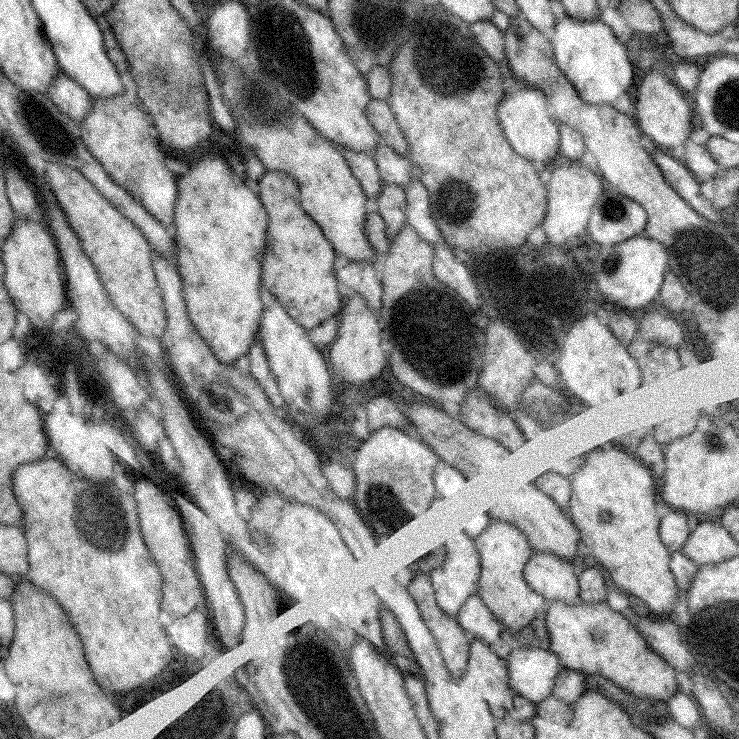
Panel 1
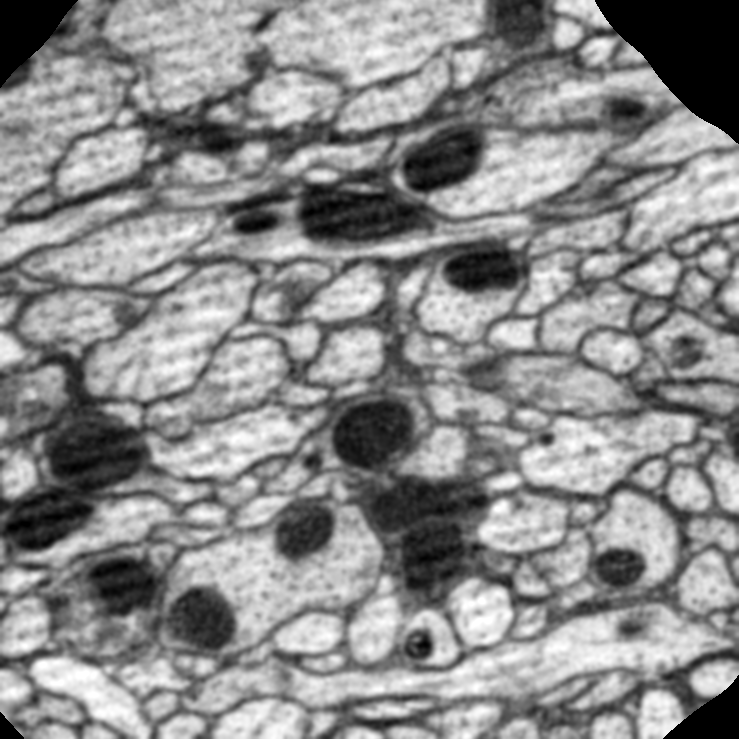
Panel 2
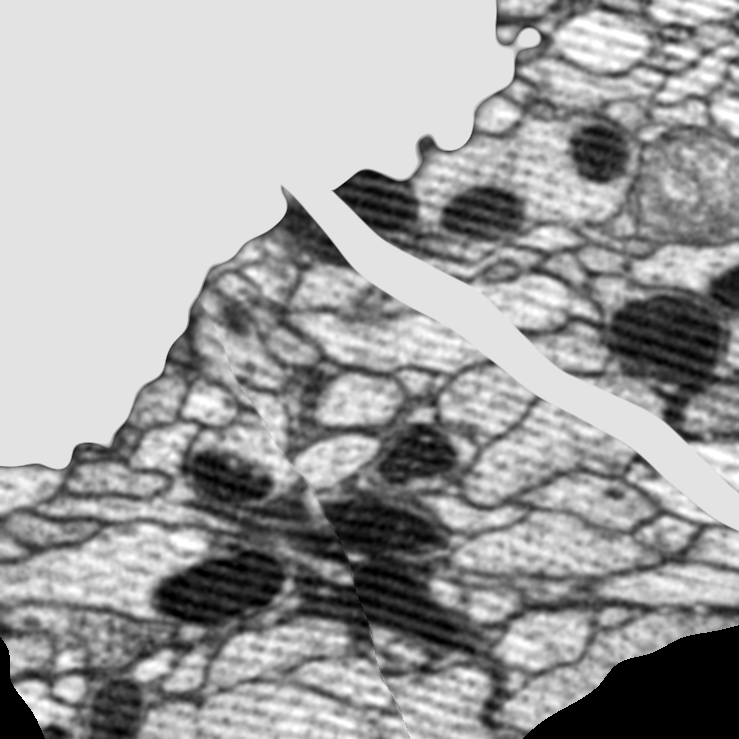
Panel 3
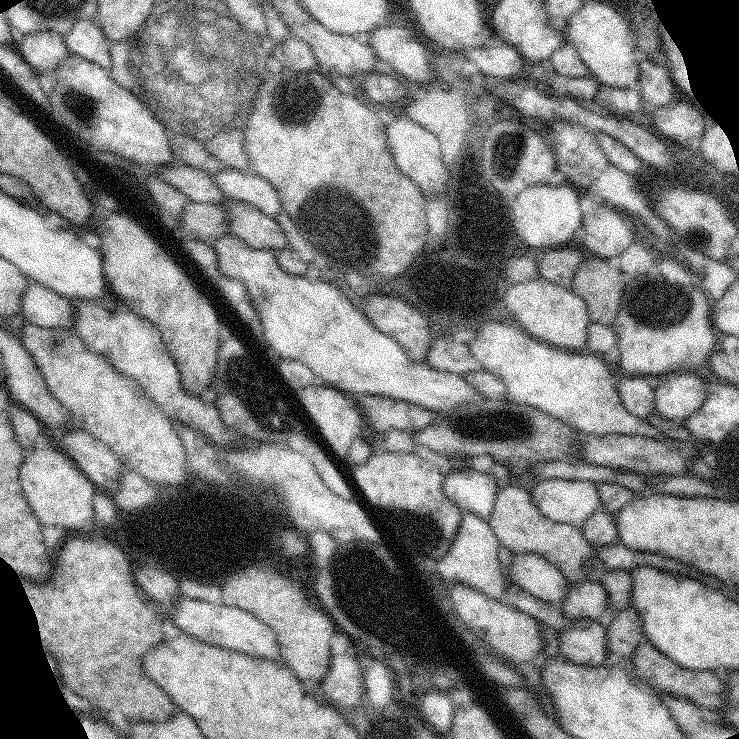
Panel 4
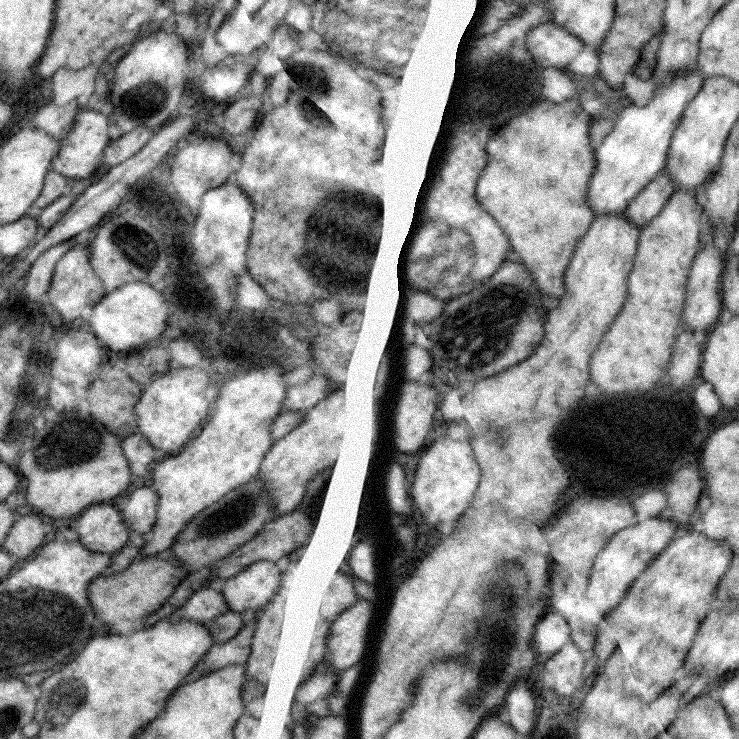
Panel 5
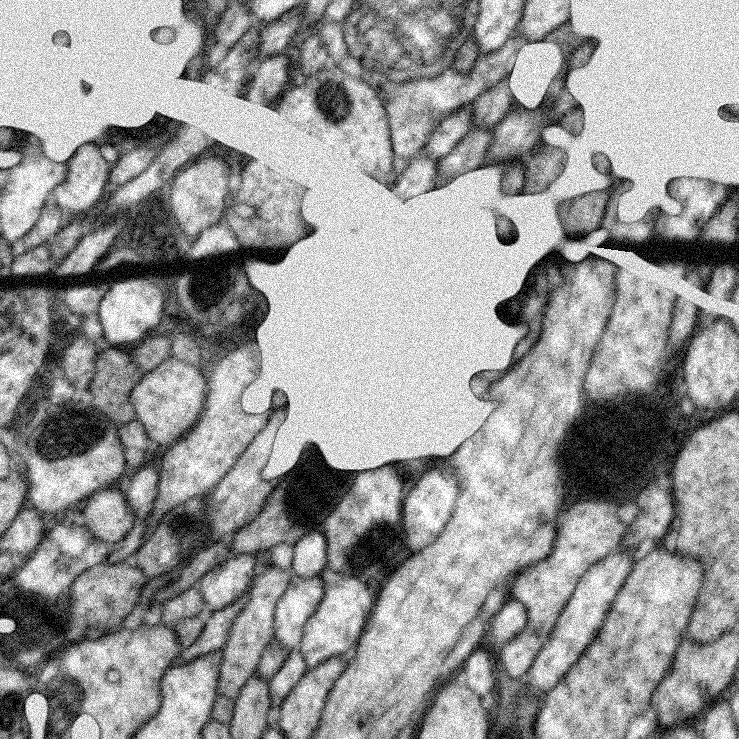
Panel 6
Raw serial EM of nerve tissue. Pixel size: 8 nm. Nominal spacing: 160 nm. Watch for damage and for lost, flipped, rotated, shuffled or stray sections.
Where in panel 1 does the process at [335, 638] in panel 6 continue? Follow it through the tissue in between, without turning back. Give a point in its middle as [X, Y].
[457, 579]

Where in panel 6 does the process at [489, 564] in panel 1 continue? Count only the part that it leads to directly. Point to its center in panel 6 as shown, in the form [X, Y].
[254, 629]

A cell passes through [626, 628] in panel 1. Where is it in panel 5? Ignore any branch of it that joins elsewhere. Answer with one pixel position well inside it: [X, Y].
[92, 709]

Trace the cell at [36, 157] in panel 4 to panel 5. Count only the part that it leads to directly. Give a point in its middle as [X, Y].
[633, 45]

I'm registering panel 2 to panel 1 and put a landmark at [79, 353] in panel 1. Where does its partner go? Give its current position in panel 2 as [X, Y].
[173, 154]

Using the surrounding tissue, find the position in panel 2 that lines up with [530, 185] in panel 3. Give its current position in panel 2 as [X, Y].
[264, 559]

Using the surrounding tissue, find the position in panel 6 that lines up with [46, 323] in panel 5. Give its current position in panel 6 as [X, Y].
[50, 311]

